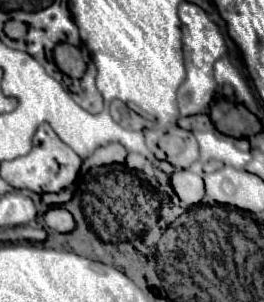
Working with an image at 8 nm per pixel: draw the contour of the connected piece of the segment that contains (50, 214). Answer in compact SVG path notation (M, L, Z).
M52 206L52 208L44 214L44 222L46 222L50 228L58 230L58 232L70 232L70 230L74 230L74 226L76 226L72 214L70 214L66 208L62 208L62 206Z

